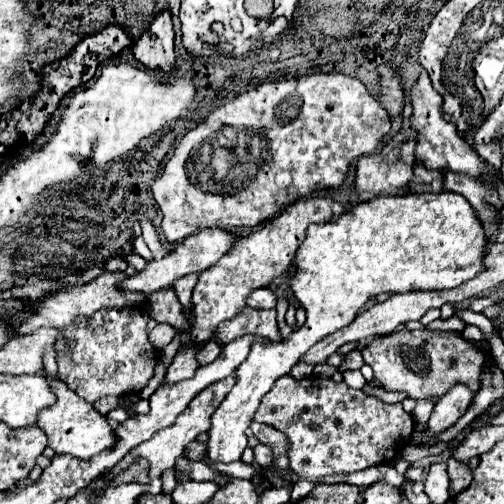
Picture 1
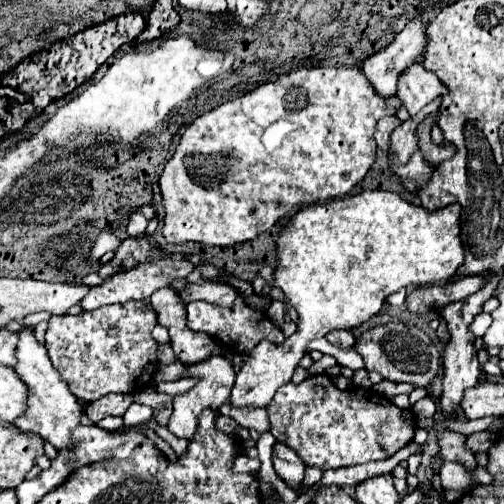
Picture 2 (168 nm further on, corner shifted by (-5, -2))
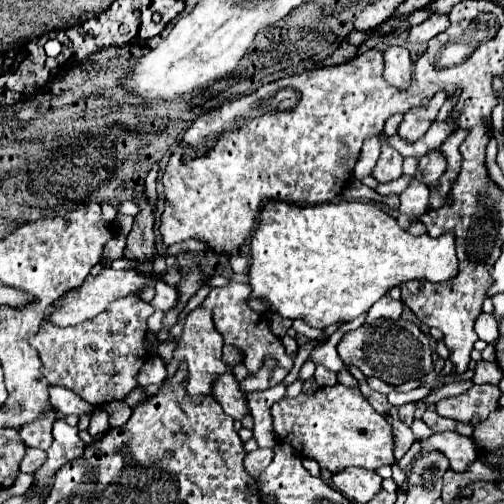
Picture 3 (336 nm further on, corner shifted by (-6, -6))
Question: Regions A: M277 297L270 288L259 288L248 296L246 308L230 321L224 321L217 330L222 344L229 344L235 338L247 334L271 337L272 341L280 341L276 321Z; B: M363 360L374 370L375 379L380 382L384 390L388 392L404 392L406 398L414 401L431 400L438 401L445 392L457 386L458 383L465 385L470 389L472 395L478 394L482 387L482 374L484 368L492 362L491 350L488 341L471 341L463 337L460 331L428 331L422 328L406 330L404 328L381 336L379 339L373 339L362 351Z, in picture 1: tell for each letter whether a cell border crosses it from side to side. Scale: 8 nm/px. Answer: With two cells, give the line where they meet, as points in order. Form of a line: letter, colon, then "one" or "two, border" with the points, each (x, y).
A: two, border (247, 305), (261, 308), (274, 309)
B: one

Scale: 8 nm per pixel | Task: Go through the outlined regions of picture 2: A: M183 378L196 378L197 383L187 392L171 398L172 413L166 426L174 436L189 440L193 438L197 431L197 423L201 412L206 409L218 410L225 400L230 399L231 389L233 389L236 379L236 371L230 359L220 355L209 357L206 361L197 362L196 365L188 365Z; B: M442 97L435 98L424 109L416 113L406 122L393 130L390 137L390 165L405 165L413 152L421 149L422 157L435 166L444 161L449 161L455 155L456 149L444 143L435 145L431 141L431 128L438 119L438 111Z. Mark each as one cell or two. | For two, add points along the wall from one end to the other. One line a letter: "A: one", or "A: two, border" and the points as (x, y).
A: one
B: two, border (437, 113), (430, 114), (417, 127), (418, 148)

